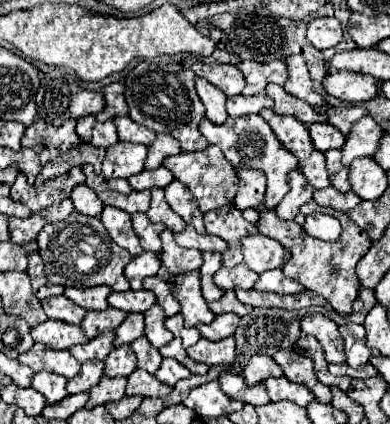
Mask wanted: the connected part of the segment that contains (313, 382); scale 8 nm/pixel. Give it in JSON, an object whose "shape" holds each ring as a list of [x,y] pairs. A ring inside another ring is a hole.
{"shape":[[[288,349],[288,351],[278,351],[274,355],[274,361],[282,367],[284,375],[290,379],[290,381],[296,381],[296,383],[302,383],[306,385],[320,403],[330,403],[332,399],[332,393],[330,393],[330,387],[322,385],[316,375],[314,375],[314,365],[310,361],[310,357],[294,351],[294,349]]]}

